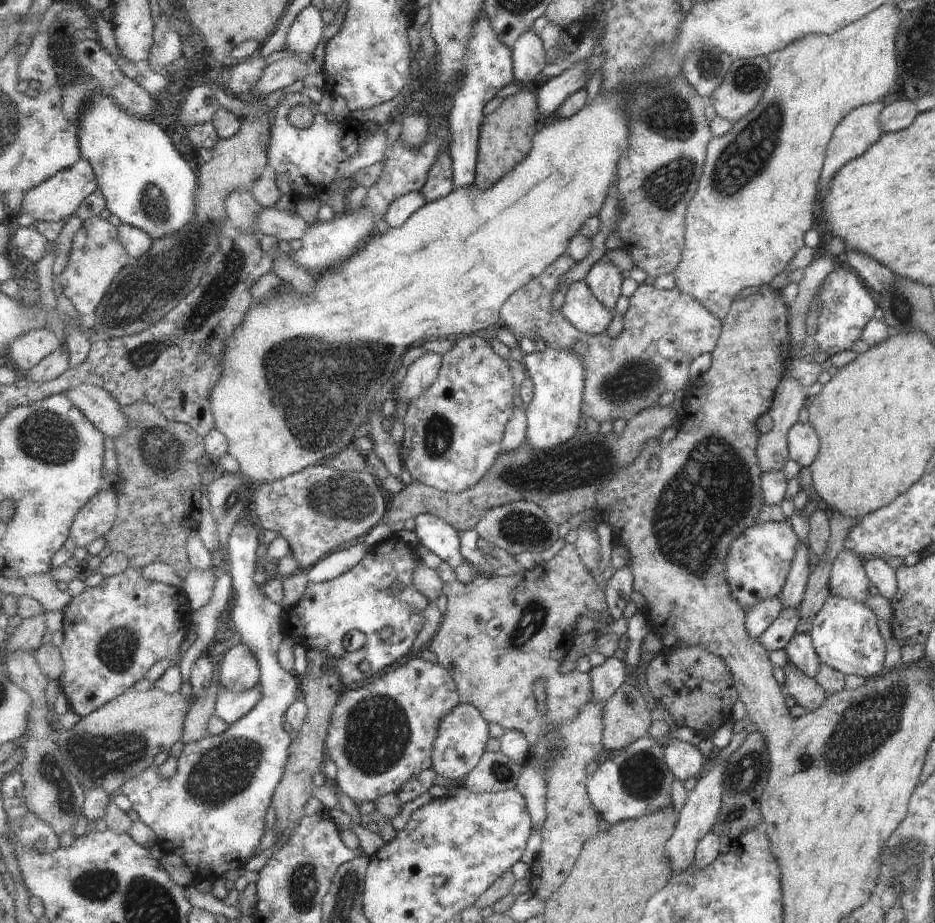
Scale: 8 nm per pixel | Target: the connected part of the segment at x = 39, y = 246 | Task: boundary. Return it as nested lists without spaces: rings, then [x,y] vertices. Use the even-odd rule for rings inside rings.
[[[18,227],[12,236],[10,250],[13,257],[17,255],[35,264],[46,256],[48,244],[50,244],[48,238],[42,236],[36,227]]]

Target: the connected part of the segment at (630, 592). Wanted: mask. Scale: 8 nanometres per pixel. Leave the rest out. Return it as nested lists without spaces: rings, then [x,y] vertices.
[[[632,565],[618,569],[615,575],[607,584],[607,598],[609,602],[610,614],[614,616],[615,620],[622,620],[626,606],[634,596],[635,588],[635,574]]]

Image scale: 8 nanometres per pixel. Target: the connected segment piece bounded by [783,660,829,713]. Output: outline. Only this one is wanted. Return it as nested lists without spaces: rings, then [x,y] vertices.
[[[787,660],[784,672],[786,682],[783,684],[783,690],[785,695],[792,696],[797,704],[806,708],[810,713],[822,708],[829,694],[825,692],[818,682],[808,678],[798,668],[794,668],[794,664],[790,660]]]

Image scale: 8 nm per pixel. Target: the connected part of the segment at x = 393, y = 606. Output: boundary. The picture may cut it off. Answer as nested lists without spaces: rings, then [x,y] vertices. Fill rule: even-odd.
[[[392,536],[371,547],[368,556],[348,574],[324,583],[309,582],[304,596],[285,612],[286,638],[293,639],[307,650],[330,654],[334,662],[329,668],[338,668],[346,687],[364,680],[369,682],[380,670],[401,664],[411,656],[414,644],[424,630],[424,612],[431,603],[414,584],[416,568],[420,564],[416,554],[410,543]],[[396,584],[402,586],[398,596],[392,594]],[[352,630],[360,630],[367,637],[359,651],[350,652],[344,644]]]

